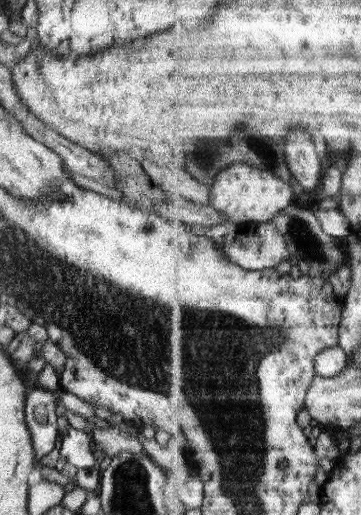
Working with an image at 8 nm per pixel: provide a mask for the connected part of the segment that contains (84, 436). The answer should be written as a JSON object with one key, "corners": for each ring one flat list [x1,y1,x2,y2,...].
{"corners":[[71,425,65,430,59,444,60,457,78,469,91,468,96,462,92,435,87,431,78,430]]}

